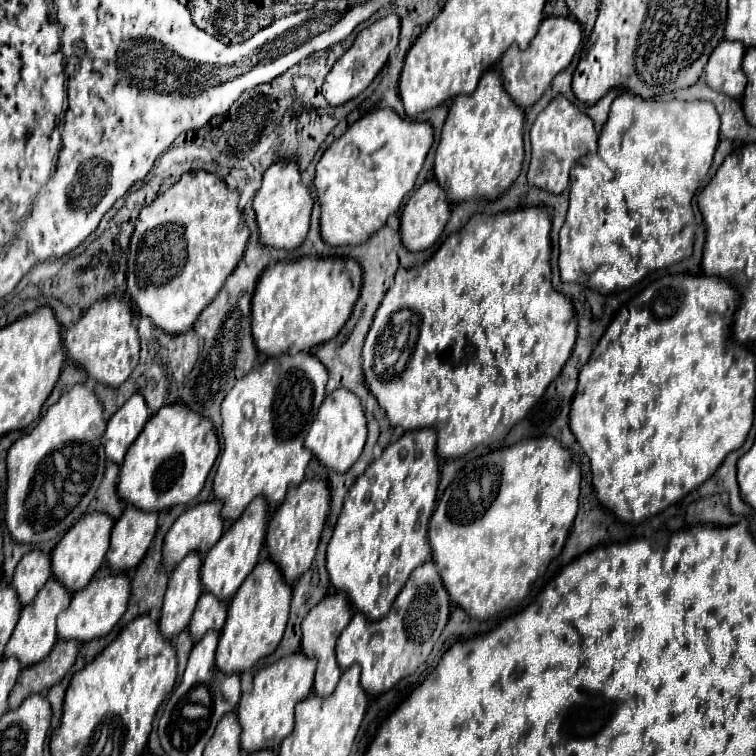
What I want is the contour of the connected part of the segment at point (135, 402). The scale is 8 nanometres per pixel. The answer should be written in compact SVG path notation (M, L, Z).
M134 394L110 420L106 432L102 434L102 444L106 448L106 458L122 464L126 450L142 432L146 420L150 418L148 406L140 394Z

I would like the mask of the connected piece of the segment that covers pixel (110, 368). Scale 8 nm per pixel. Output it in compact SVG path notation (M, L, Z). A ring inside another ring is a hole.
M110 296L92 304L84 316L72 328L68 328L64 336L64 348L68 358L80 364L88 376L96 378L104 386L118 388L132 374L140 358L138 330L132 326L132 306L118 296Z

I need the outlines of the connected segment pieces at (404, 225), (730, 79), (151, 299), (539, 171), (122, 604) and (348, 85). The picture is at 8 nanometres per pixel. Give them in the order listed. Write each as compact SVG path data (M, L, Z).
M436 180L424 182L406 202L400 218L400 236L408 250L422 252L442 234L450 218L450 206Z
M722 40L720 46L716 46L704 70L706 84L712 86L712 90L720 90L732 98L742 98L746 88L746 76L742 70L744 50L746 48L740 42L730 40Z
M206 170L186 172L172 188L144 206L136 218L136 230L128 252L128 292L140 314L148 316L168 334L182 334L192 328L198 314L216 298L226 278L236 268L246 250L250 230L238 210L238 192L230 190L224 180Z
M562 94L556 96L536 118L532 132L532 160L528 168L528 186L560 194L570 184L570 168L576 164L580 156L594 154L598 134L594 130L592 118L576 108L568 98Z
M102 566L90 580L90 584L76 592L70 606L60 614L58 618L58 638L60 640L78 640L78 642L90 642L98 636L106 636L120 616L126 610L130 596L130 582L124 574L112 574L108 566Z
M388 14L376 20L372 26L360 30L354 44L336 60L336 64L328 72L322 86L324 98L332 106L342 106L348 100L356 98L360 92L364 92L370 86L370 82L376 78L376 74L382 70L382 66L386 64L390 52L398 46L398 36L400 36L400 18L396 14Z

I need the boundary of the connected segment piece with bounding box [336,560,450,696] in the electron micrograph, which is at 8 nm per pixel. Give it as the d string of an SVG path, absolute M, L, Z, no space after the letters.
M432 560L412 570L408 582L396 596L390 612L376 622L368 622L364 614L354 614L336 644L336 658L342 670L360 664L360 686L368 696L378 696L390 690L398 680L412 674L432 652L434 642L442 634L450 614L450 598Z

